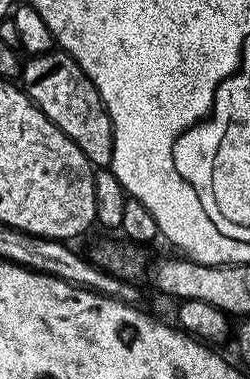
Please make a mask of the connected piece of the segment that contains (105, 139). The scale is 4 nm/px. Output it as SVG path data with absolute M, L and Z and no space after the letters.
M54 49L45 55L26 58L19 83L29 100L47 117L47 121L71 137L71 141L79 145L83 157L87 157L94 168L105 169L112 164L115 137L111 117L87 73L83 73L81 66L66 51Z

